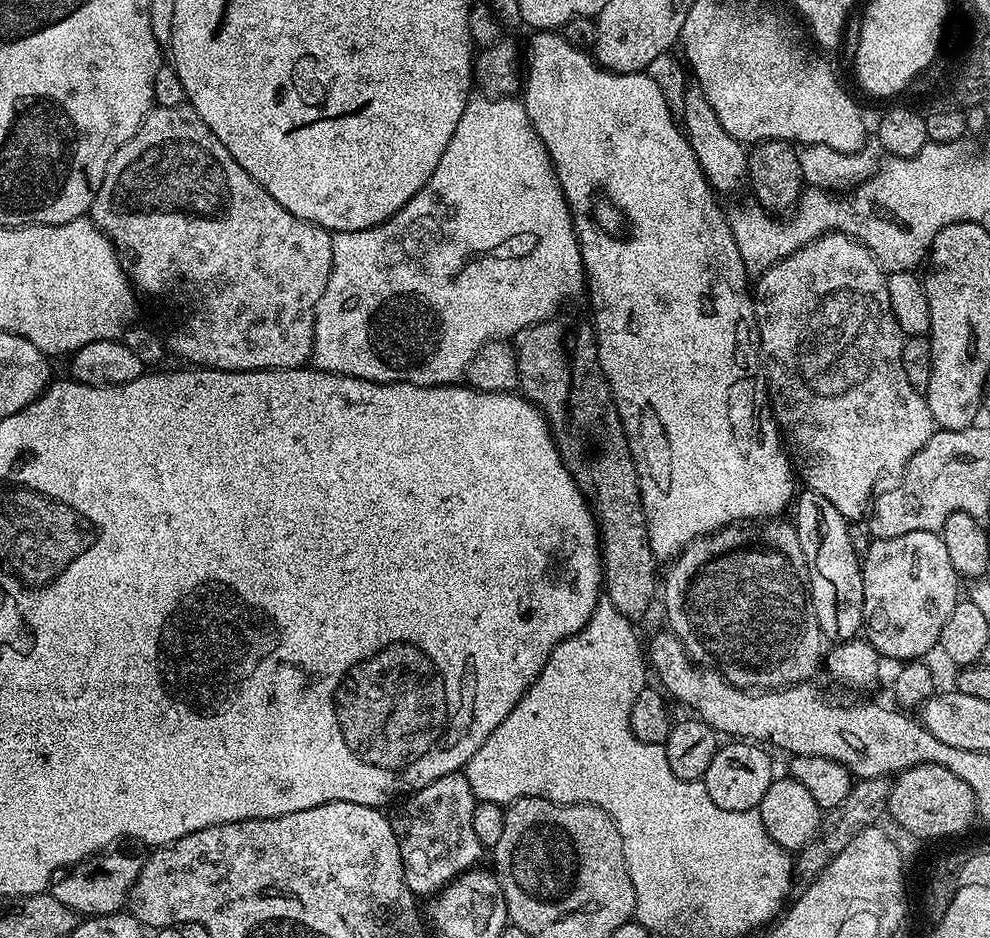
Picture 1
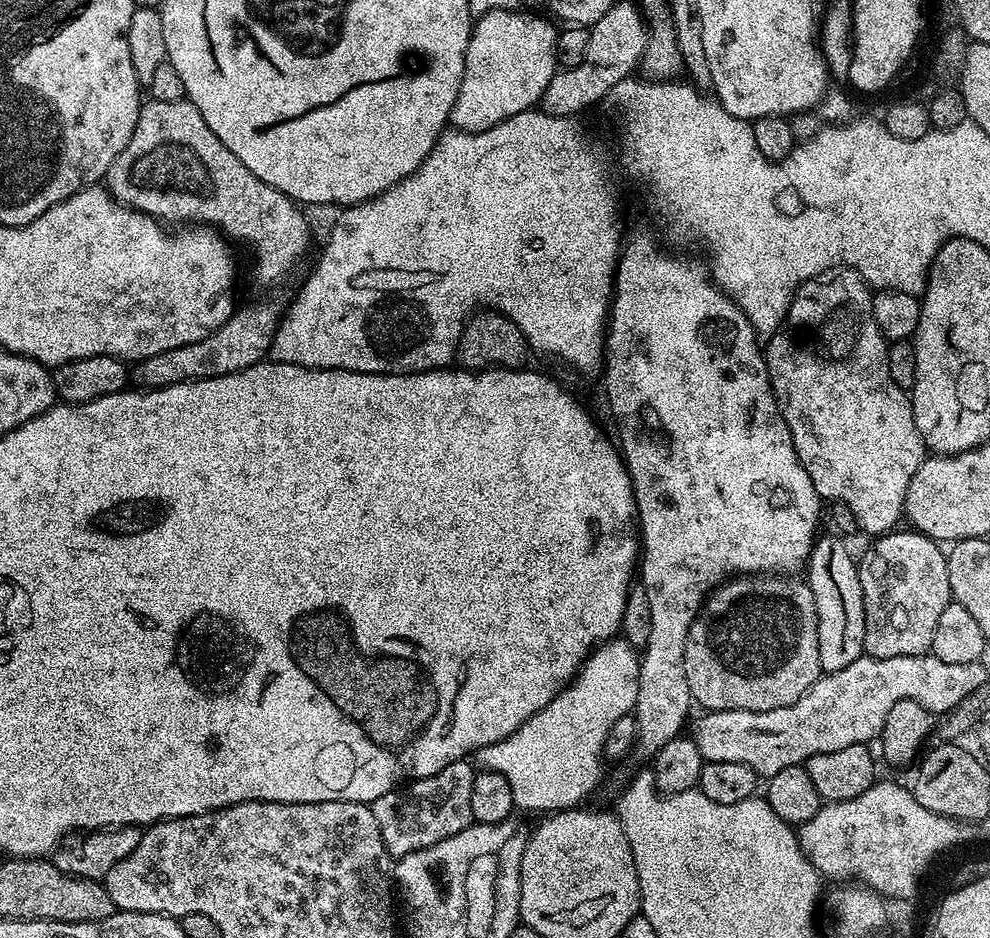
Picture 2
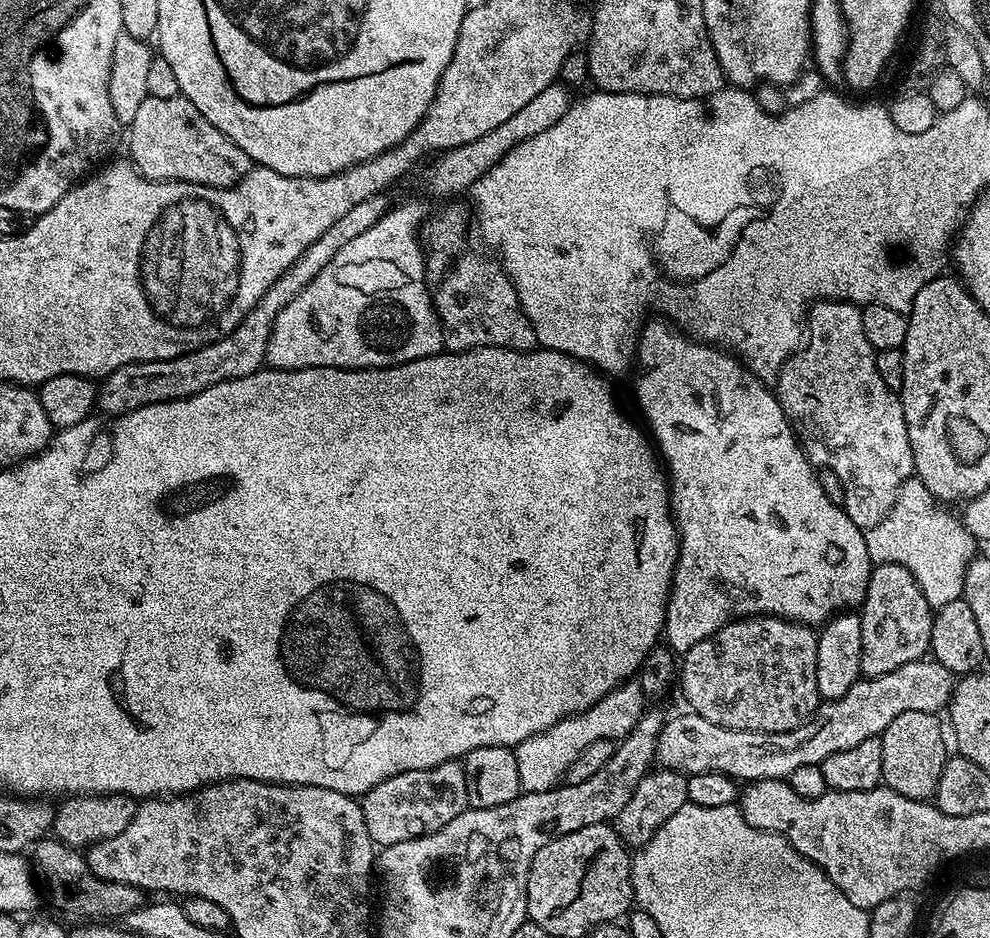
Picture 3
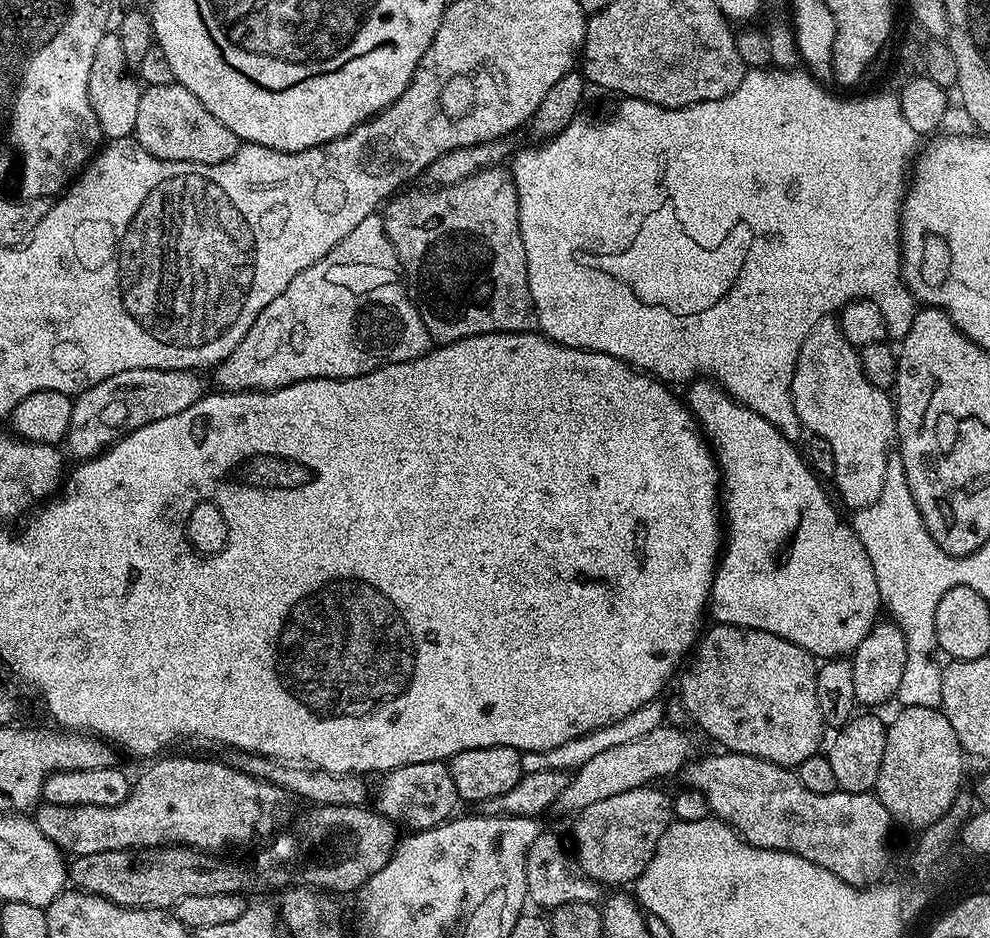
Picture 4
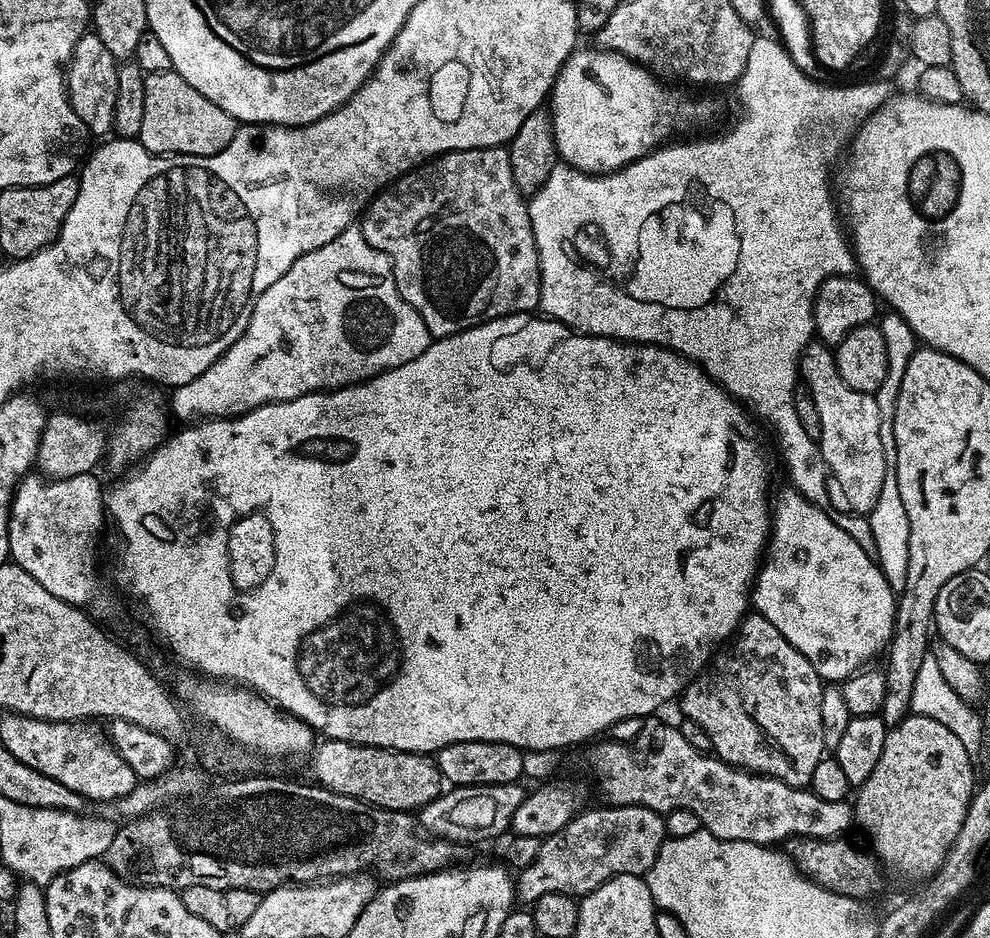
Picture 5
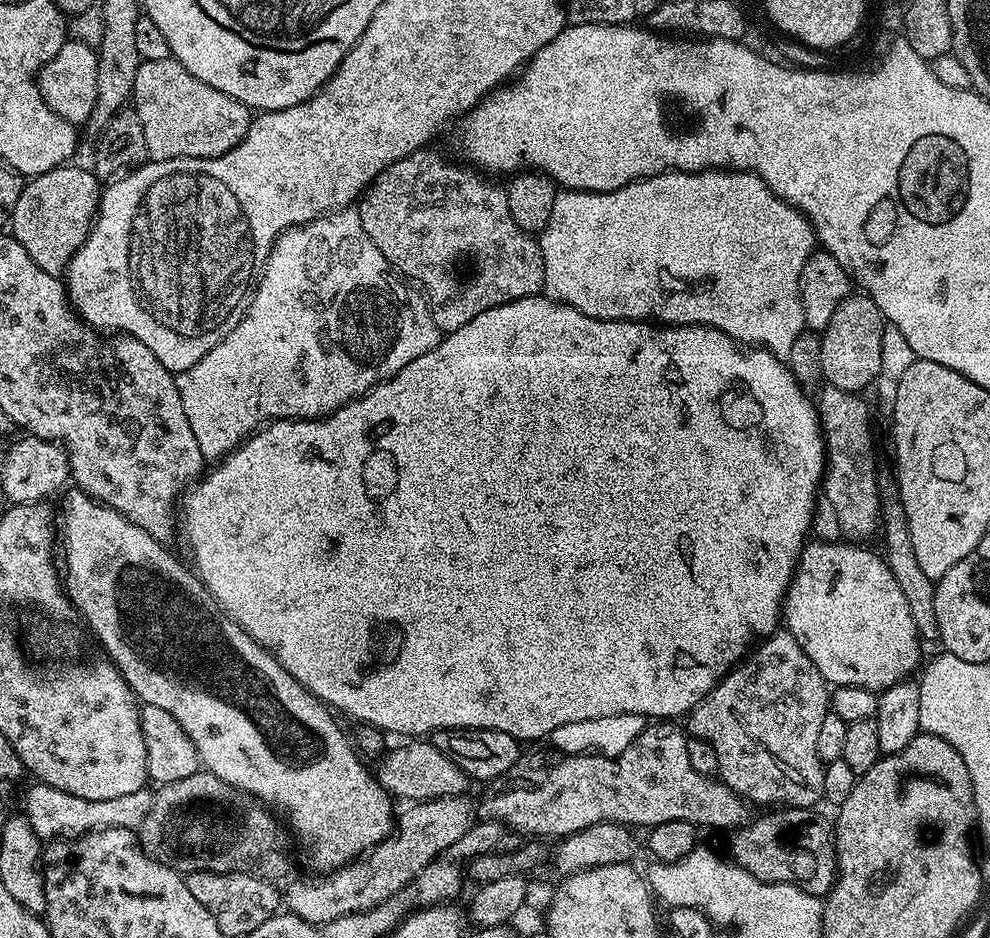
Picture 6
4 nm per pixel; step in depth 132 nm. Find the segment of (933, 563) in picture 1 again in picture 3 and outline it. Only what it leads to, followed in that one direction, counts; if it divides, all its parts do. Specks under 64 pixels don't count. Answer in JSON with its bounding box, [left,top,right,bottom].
[858,564,934,677]

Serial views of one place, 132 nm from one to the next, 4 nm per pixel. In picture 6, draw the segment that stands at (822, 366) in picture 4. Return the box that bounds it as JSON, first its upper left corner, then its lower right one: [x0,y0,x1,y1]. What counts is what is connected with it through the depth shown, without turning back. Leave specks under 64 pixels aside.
[818,386,880,542]

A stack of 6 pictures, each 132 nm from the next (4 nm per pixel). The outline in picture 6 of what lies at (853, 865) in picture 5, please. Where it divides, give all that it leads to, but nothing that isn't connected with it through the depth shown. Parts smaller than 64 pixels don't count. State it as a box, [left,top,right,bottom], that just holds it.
[731,807,838,897]

